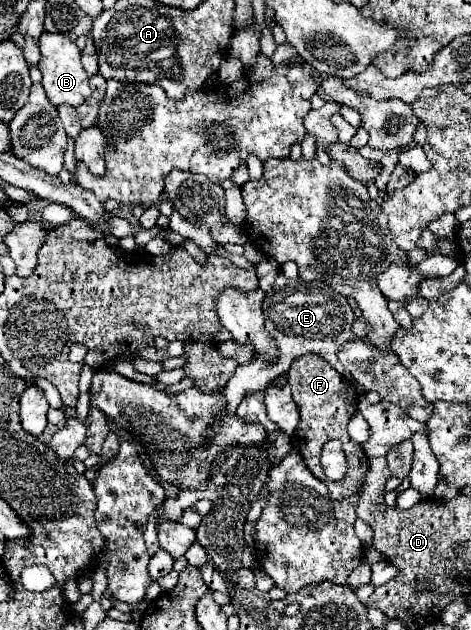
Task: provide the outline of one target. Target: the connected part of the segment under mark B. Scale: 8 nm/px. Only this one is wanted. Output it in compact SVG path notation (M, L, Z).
M43 33L39 39L39 49L41 49L41 61L39 61L39 71L43 73L43 89L51 101L51 105L61 105L61 103L69 103L69 105L79 105L83 103L89 93L89 75L81 65L81 51L77 49L77 45L59 33Z

